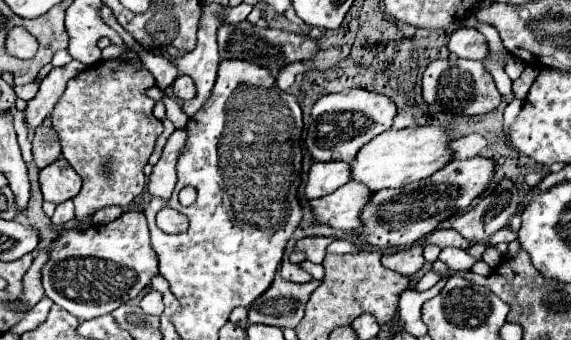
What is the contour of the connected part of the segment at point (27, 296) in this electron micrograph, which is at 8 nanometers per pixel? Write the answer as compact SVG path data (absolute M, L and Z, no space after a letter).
M48 247L38 251L38 255L34 257L28 273L24 275L24 301L30 307L34 307L44 297L44 289L42 289L42 281L40 281L40 269L46 263L46 251L48 251Z

